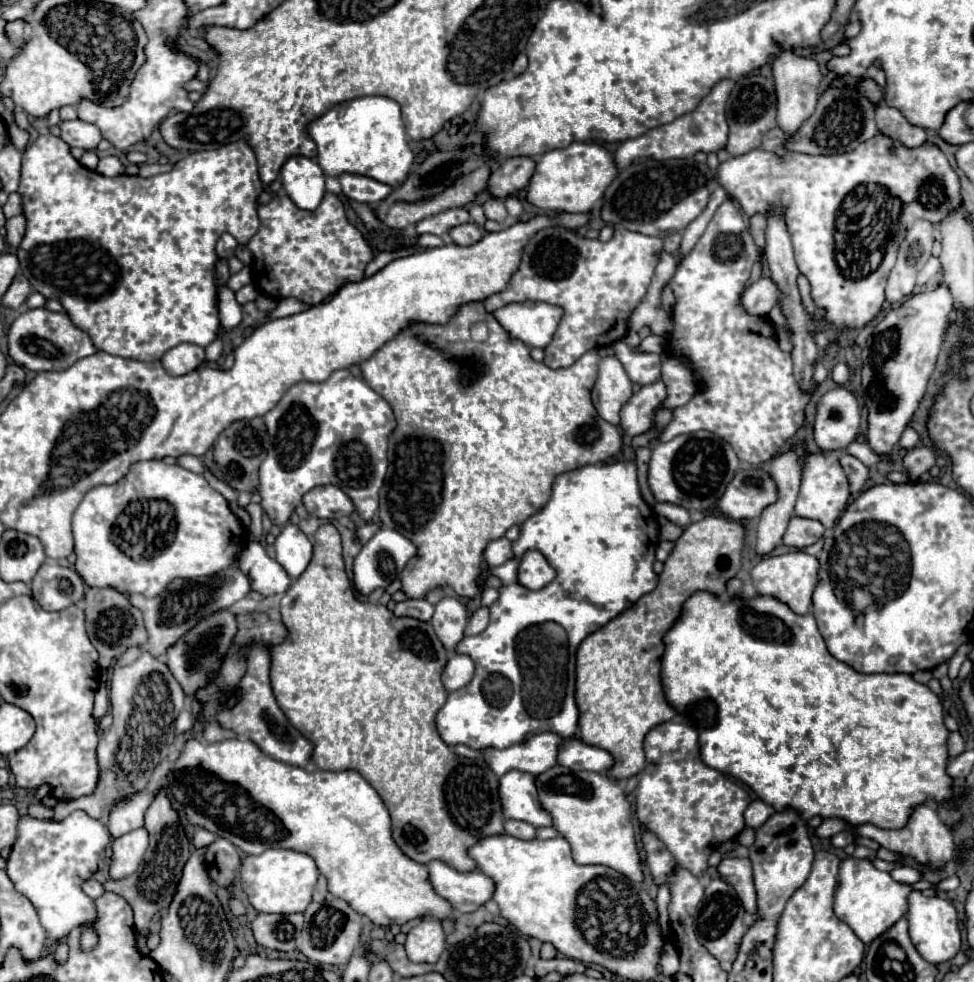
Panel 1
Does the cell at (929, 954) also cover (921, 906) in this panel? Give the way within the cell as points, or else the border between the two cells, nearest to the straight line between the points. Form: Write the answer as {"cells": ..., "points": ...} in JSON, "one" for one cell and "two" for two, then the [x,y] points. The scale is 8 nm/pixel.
{"cells":"one","points":[[936,918]]}

